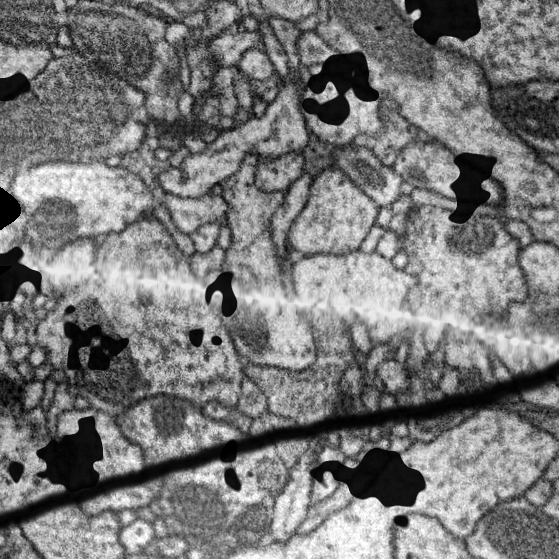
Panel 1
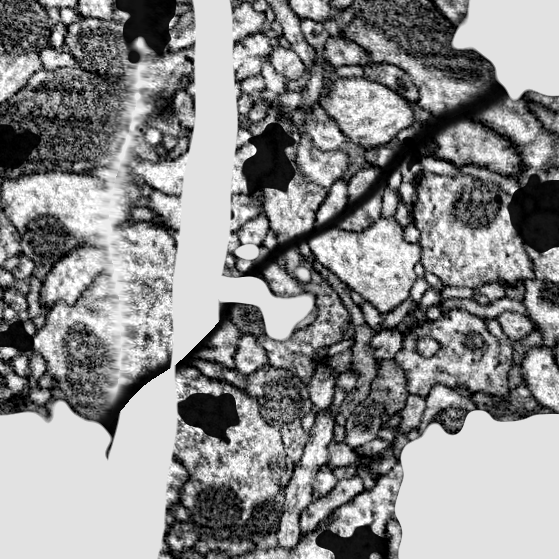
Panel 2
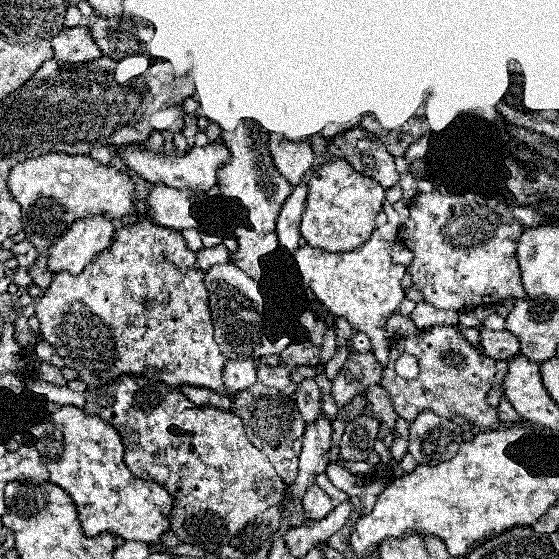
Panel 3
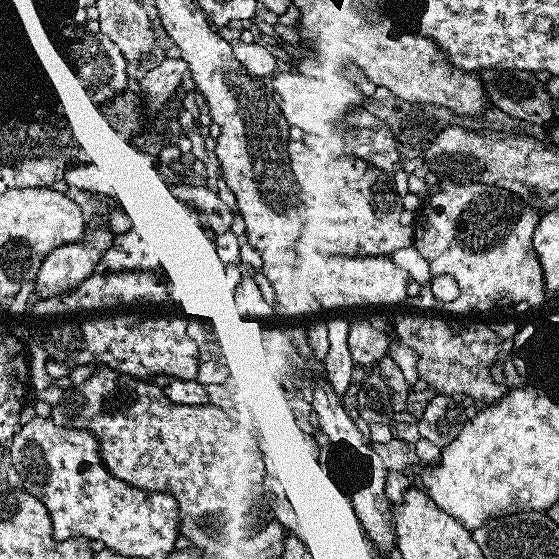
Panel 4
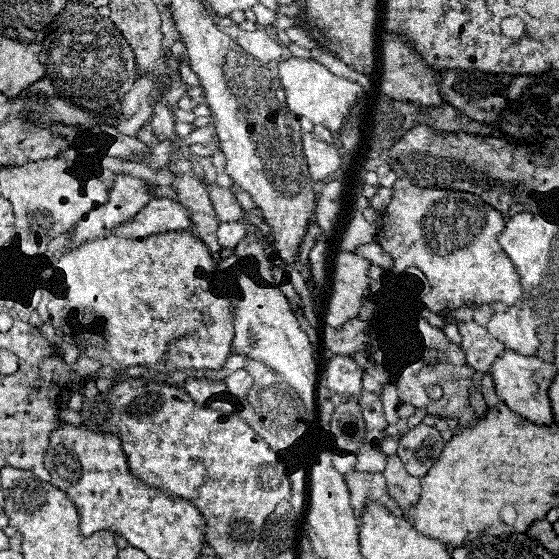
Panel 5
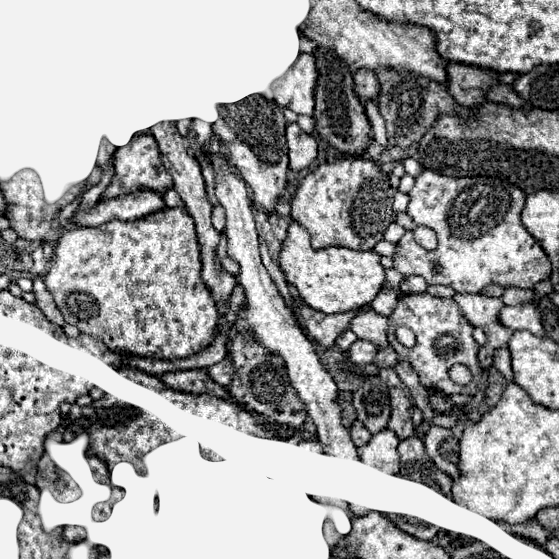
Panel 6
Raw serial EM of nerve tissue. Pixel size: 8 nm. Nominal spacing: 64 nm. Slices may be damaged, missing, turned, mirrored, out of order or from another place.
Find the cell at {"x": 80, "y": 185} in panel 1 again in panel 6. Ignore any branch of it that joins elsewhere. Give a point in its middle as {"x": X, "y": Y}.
{"x": 35, "y": 184}

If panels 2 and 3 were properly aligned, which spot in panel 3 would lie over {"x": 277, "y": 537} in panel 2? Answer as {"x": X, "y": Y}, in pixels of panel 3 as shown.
{"x": 265, "y": 557}

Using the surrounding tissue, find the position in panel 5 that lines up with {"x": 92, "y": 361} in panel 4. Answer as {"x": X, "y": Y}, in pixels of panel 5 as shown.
{"x": 125, "y": 366}

